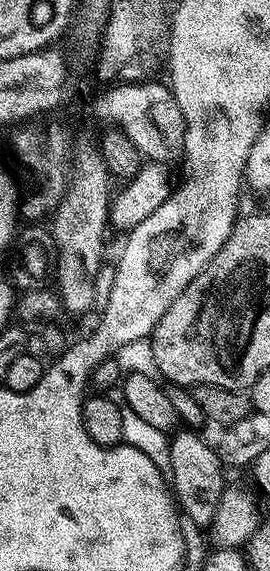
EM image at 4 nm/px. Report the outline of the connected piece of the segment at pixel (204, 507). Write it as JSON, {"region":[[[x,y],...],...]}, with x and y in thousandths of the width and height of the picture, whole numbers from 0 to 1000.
{"region":[[[670,750],[637,762],[630,772],[633,830],[626,837],[633,839],[633,863],[667,898],[681,905],[704,907],[737,923],[774,925],[789,919],[789,905],[811,890],[811,876],[826,869],[841,849],[841,839],[833,839],[830,830],[837,825],[826,821],[826,811],[807,790],[785,779],[774,783],[730,760],[741,758],[719,757],[700,750]]]}

